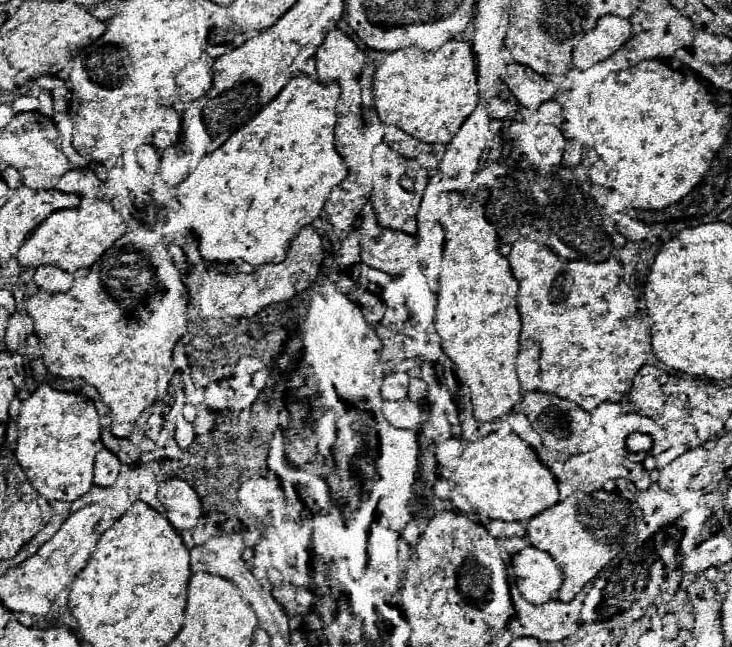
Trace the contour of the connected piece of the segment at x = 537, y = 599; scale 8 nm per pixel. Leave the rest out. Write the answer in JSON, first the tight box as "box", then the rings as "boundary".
{"box":[514,545,564,603],"boundary":[[[528,545],[514,555],[514,573],[516,585],[526,593],[528,603],[546,603],[558,597],[564,579],[556,559],[534,545]]]}

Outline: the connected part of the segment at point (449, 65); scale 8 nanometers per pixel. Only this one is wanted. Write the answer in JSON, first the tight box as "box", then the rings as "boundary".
{"box":[374,41,476,145],"boundary":[[[446,41],[438,51],[418,53],[398,49],[384,55],[374,73],[374,107],[384,125],[398,127],[404,133],[428,145],[448,145],[458,133],[462,121],[476,107],[476,77],[470,49],[458,41]]]}

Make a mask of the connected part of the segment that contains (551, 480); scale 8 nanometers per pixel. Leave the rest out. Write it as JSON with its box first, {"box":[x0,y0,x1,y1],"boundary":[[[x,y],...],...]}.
{"box":[454,431,558,521],"boundary":[[[490,431],[482,439],[468,443],[456,465],[454,491],[458,491],[472,507],[482,511],[488,519],[500,521],[530,521],[538,513],[558,503],[558,481],[552,467],[540,461],[538,453],[520,441],[518,435],[498,435]]]}

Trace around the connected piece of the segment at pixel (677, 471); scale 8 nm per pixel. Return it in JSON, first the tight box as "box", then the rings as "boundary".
{"box":[660,447,708,493],"boundary":[[[704,447],[688,449],[684,455],[680,455],[678,459],[674,459],[664,467],[660,475],[660,483],[664,481],[664,489],[670,493],[678,493],[686,489],[692,483],[694,475],[700,471],[700,467],[704,467],[706,459],[708,459],[708,451]]]}

